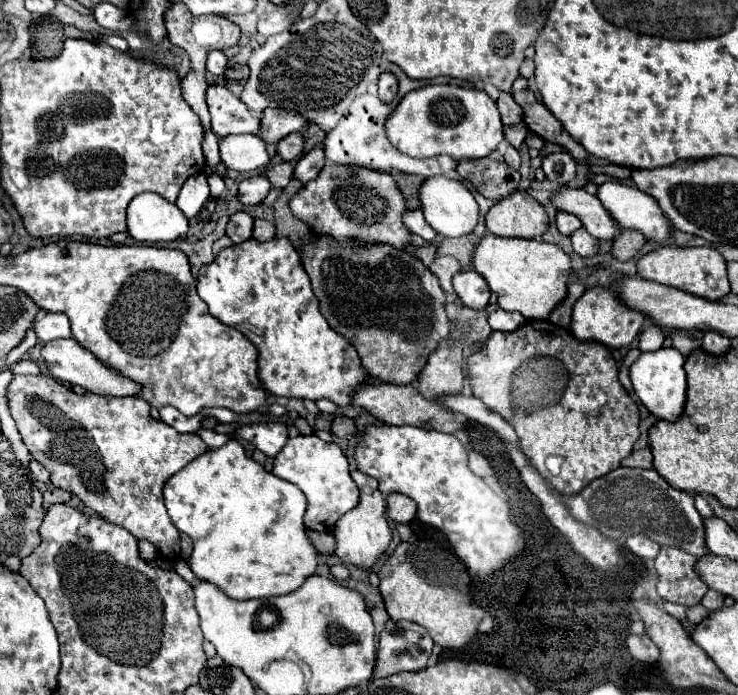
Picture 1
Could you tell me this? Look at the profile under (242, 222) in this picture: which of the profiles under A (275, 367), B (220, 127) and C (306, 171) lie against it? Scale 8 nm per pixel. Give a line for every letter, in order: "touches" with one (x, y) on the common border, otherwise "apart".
A: touches (244, 241)
B: apart
C: apart

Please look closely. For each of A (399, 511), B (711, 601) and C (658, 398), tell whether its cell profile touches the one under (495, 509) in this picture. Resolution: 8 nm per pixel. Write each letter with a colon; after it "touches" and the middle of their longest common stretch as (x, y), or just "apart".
A: touches (407, 497)
B: apart
C: apart

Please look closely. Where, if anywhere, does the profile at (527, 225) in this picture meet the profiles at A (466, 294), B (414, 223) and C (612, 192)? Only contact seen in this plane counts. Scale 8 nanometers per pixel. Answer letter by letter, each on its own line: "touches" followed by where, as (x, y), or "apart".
A: apart
B: apart
C: apart

